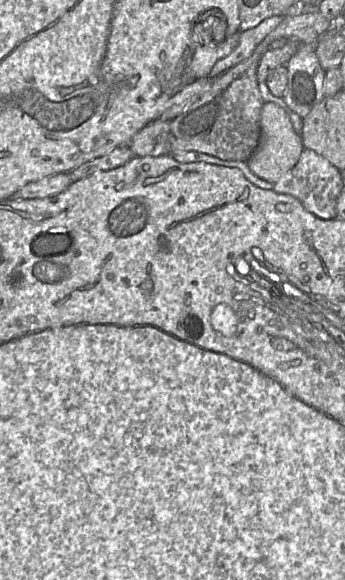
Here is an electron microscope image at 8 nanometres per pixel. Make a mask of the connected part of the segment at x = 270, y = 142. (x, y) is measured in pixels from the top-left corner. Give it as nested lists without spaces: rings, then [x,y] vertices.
[[[265,102],[261,111],[260,141],[246,161],[249,169],[256,176],[274,184],[295,166],[304,148],[301,137],[294,130],[287,112],[273,102]]]

